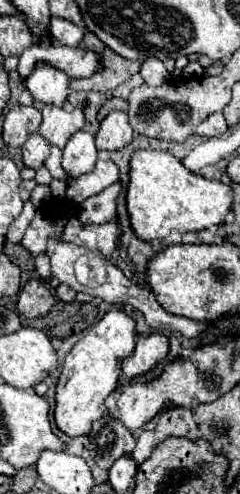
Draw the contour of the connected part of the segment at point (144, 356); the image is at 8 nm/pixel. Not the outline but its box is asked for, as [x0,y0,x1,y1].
[122,334,168,378]

